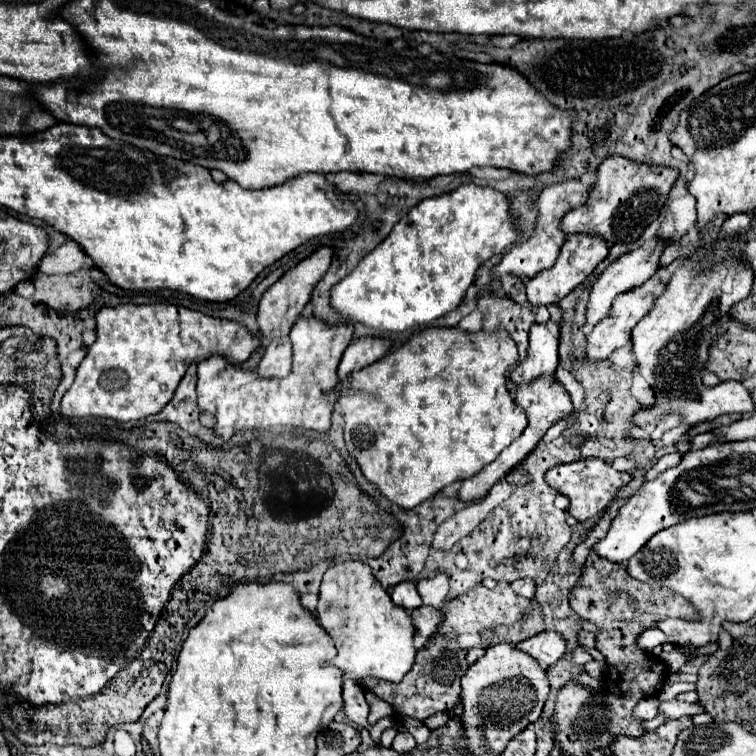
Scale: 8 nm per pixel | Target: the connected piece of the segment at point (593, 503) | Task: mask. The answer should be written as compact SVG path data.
M582 458L576 462L568 462L568 464L560 464L560 466L550 468L544 478L550 488L554 488L556 492L564 494L570 500L568 514L572 514L578 522L584 522L584 520L596 518L612 502L616 490L620 486L626 486L632 480L632 474L614 470L602 458Z

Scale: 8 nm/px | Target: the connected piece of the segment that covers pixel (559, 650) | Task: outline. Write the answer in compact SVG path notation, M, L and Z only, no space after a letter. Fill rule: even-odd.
M540 632L538 636L532 636L516 644L516 648L530 654L546 670L564 656L566 642L556 632Z

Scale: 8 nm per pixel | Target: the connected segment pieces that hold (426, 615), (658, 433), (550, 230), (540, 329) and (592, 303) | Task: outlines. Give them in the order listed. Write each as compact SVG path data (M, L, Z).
M420 606L416 610L410 612L412 616L412 624L416 628L416 634L420 636L430 636L438 630L438 624L442 622L442 612L432 608L432 606Z
M671 414L667 416L654 430L652 434L652 440L660 440L666 430L670 430L673 426L680 425L680 416L677 414Z
M566 180L566 182L560 182L560 184L552 184L548 188L542 190L542 194L538 196L534 208L538 210L538 218L536 218L536 228L534 232L530 234L530 238L522 244L518 244L516 248L510 248L510 252L502 258L502 262L498 266L494 266L492 274L494 276L504 276L504 274L512 274L512 276L518 276L520 280L528 280L532 276L536 276L538 272L542 270L548 270L552 268L552 264L556 262L556 256L560 252L560 246L564 244L564 234L560 232L560 220L562 216L572 210L572 208L578 208L586 202L588 198L588 186L584 186L580 180Z
M550 306L548 310L552 314L550 320L544 324L532 324L530 328L528 358L512 372L516 384L526 384L540 376L552 376L558 368L558 322L562 312L558 306Z
M662 242L660 246L656 246L654 250L632 250L632 252L626 252L622 254L612 266L608 266L602 276L592 284L592 292L590 292L590 298L588 298L588 306L586 306L586 326L584 330L590 330L594 328L600 320L604 320L604 316L608 316L610 308L612 308L612 300L622 294L622 292L628 292L632 288L638 288L640 284L644 284L656 270L658 270L658 260L660 260L660 254L664 250L668 242Z

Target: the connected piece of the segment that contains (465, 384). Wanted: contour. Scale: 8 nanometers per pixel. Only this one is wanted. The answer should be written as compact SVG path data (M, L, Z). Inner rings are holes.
M430 328L430 330L422 330L418 334L414 334L406 344L402 344L396 352L386 354L384 358L380 358L378 362L352 372L350 378L344 384L344 390L340 392L338 404L344 416L344 442L346 442L346 450L350 454L350 458L354 458L362 470L362 474L366 476L368 482L372 482L382 496L386 496L392 504L398 504L400 508L412 510L418 504L422 504L424 500L436 496L444 486L456 482L456 480L466 480L476 476L484 466L488 466L490 462L494 462L500 452L512 444L512 440L516 440L524 428L528 426L528 420L524 416L524 412L512 402L508 390L506 390L506 372L510 372L512 366L518 364L518 350L516 350L516 342L506 334L506 332L496 332L496 334L488 334L484 330L478 330L474 334L468 332L460 332L458 328Z

